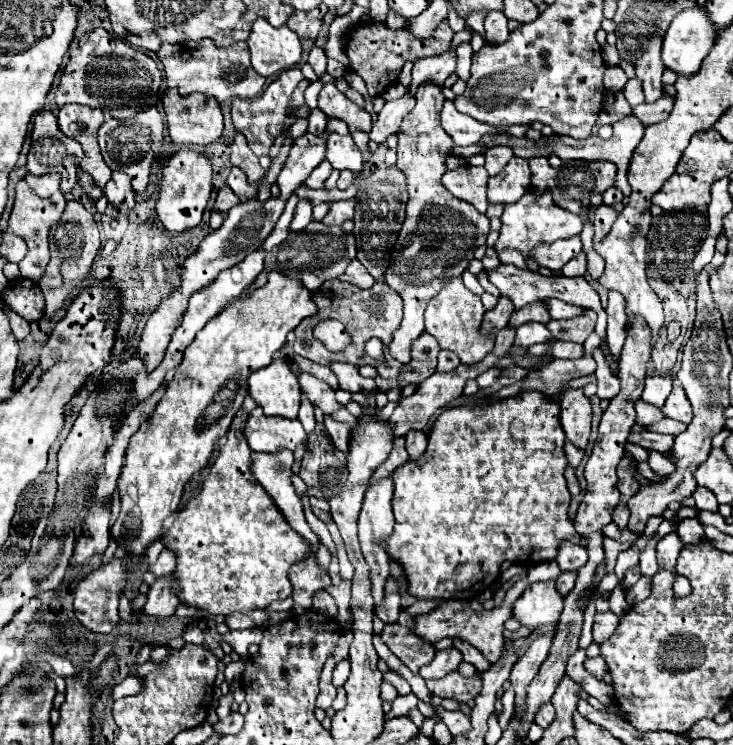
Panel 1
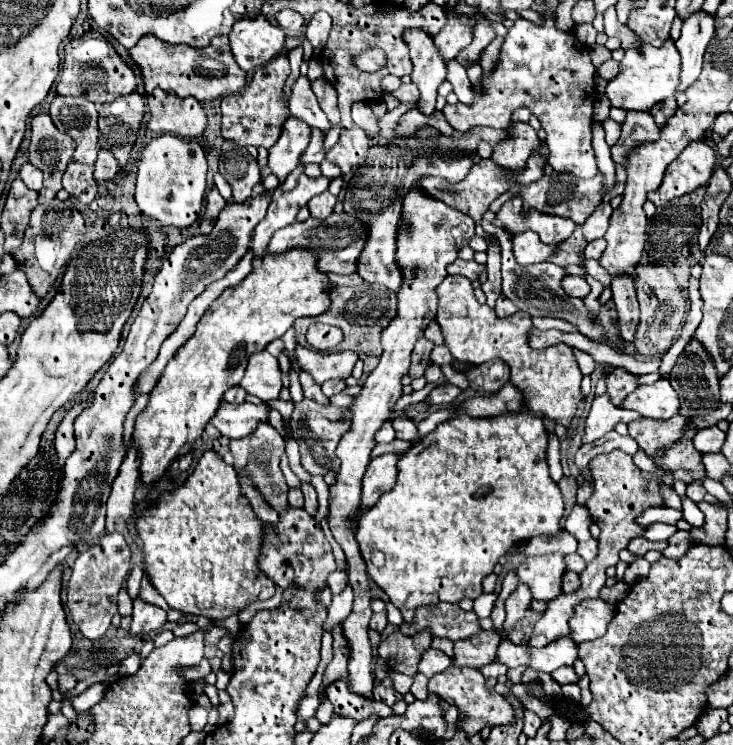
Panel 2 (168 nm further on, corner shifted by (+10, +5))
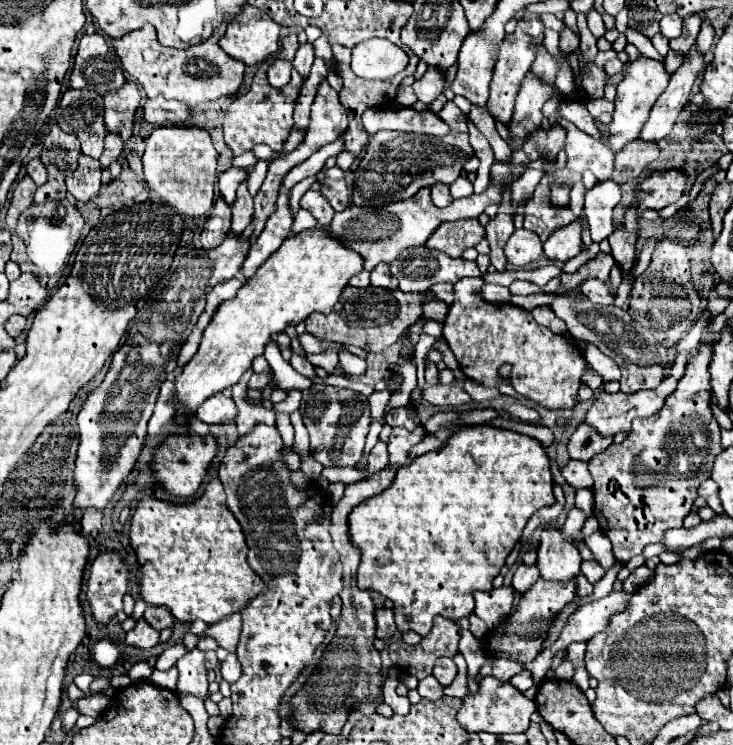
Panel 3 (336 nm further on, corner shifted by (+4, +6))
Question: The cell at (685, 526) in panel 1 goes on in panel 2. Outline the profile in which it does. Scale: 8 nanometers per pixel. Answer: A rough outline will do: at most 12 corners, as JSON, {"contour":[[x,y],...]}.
{"contour":[[687,530],[669,538],[663,556],[681,558],[693,546]]}

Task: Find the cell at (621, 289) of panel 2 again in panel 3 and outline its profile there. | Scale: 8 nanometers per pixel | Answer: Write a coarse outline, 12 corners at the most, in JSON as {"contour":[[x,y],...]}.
{"contour":[[623,225],[609,235],[613,259],[625,273],[633,267],[635,231]]}

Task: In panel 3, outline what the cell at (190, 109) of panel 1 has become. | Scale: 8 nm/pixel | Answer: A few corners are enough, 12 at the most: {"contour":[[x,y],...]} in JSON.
{"contour":[[157,97],[143,103],[151,125],[185,123],[185,103]]}

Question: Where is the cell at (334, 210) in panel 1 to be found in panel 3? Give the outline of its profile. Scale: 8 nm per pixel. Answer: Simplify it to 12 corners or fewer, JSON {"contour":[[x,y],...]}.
{"contour":[[319,191],[301,197],[307,209],[319,225],[333,221],[333,207]]}

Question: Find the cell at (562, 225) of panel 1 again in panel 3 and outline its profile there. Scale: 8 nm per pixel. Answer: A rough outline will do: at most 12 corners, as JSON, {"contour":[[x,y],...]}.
{"contour":[[579,221],[555,231],[545,243],[545,257],[569,261],[581,253]]}

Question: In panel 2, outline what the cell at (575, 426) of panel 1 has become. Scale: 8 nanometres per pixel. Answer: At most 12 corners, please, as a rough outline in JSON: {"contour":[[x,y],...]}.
{"contour":[[445,276],[435,322],[453,358],[501,358],[527,408],[569,428],[583,374],[567,344],[527,346],[531,316],[497,318]]}

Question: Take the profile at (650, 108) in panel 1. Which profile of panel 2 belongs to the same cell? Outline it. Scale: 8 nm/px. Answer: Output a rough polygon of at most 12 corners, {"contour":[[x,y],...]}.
{"contour":[[628,111],[611,148],[623,164],[627,152],[659,136],[651,112]]}

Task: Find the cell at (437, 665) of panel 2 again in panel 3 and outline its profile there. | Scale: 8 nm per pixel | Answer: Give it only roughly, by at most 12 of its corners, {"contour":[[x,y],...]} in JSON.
{"contour":[[451,657],[437,659],[433,677],[449,687],[457,675]]}

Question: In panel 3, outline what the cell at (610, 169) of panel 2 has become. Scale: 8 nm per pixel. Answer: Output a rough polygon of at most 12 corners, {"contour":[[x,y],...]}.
{"contour":[[613,181],[585,195],[591,237],[601,243],[613,233],[611,213],[621,201]]}

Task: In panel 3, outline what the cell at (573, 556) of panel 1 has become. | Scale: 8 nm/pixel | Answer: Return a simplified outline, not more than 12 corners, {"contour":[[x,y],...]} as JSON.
{"contour":[[583,561],[581,573],[597,583],[605,569],[597,561]]}

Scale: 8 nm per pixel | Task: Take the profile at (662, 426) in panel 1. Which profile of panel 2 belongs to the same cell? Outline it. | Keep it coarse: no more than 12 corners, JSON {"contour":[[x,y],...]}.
{"contour":[[595,396],[585,422],[583,444],[611,432],[617,422],[641,420],[641,414]]}

